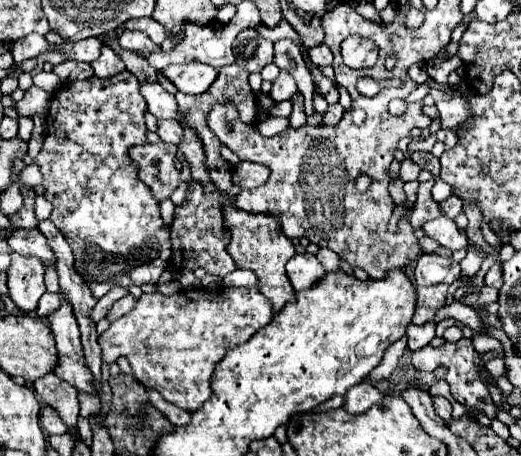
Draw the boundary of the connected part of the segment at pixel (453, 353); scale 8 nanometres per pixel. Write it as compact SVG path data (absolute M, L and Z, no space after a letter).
M445 342L445 344L439 346L439 348L425 346L425 348L421 348L421 350L411 352L411 362L413 362L413 366L415 366L417 370L425 370L425 372L433 372L439 364L445 366L445 368L447 368L445 380L447 380L449 386L451 386L453 398L455 398L457 402L469 406L469 408L479 408L479 410L483 410L489 418L495 416L497 408L495 408L495 404L493 404L491 396L489 396L487 386L485 386L483 380L481 380L481 376L491 378L491 374L485 370L483 362L479 362L479 354L473 350L471 342L455 342L455 344Z

